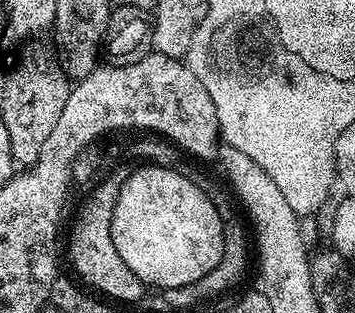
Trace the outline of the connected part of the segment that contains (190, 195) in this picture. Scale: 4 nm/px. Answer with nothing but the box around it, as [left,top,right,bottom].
[111,163,224,291]

